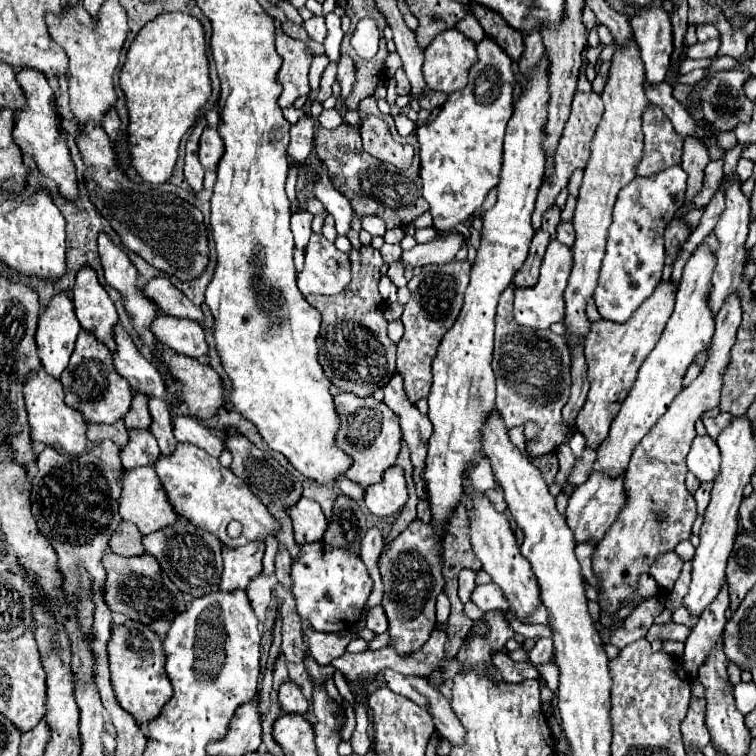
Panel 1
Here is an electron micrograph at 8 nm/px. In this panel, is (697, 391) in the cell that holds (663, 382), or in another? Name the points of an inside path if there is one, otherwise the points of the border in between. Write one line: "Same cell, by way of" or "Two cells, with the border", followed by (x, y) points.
Two cells, with the border (632, 456), (635, 447), (649, 433), (653, 425), (659, 420), (659, 417), (669, 410), (673, 399), (677, 397), (684, 386)

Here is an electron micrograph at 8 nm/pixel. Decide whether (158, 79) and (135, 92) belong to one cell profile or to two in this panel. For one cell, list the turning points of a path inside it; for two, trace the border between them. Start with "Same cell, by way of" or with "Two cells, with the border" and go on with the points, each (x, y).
Same cell, by way of (140, 91)

